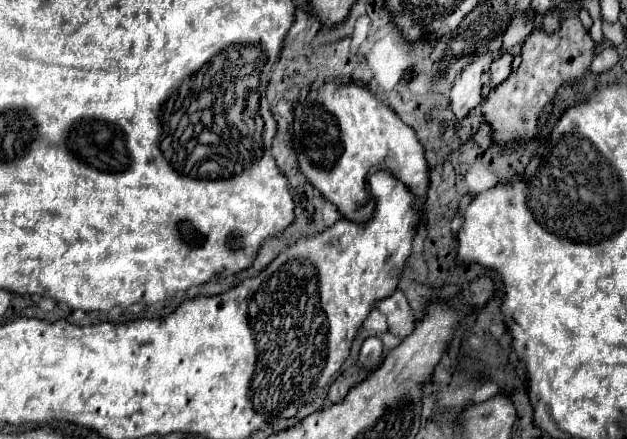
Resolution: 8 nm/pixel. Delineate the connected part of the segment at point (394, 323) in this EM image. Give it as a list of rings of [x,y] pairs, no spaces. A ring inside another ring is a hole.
[[[396,289],[392,295],[388,295],[386,299],[380,299],[376,303],[376,309],[386,315],[388,319],[388,331],[404,337],[410,335],[414,331],[414,317],[412,311],[408,307],[408,301],[404,297],[404,293],[400,289]]]

